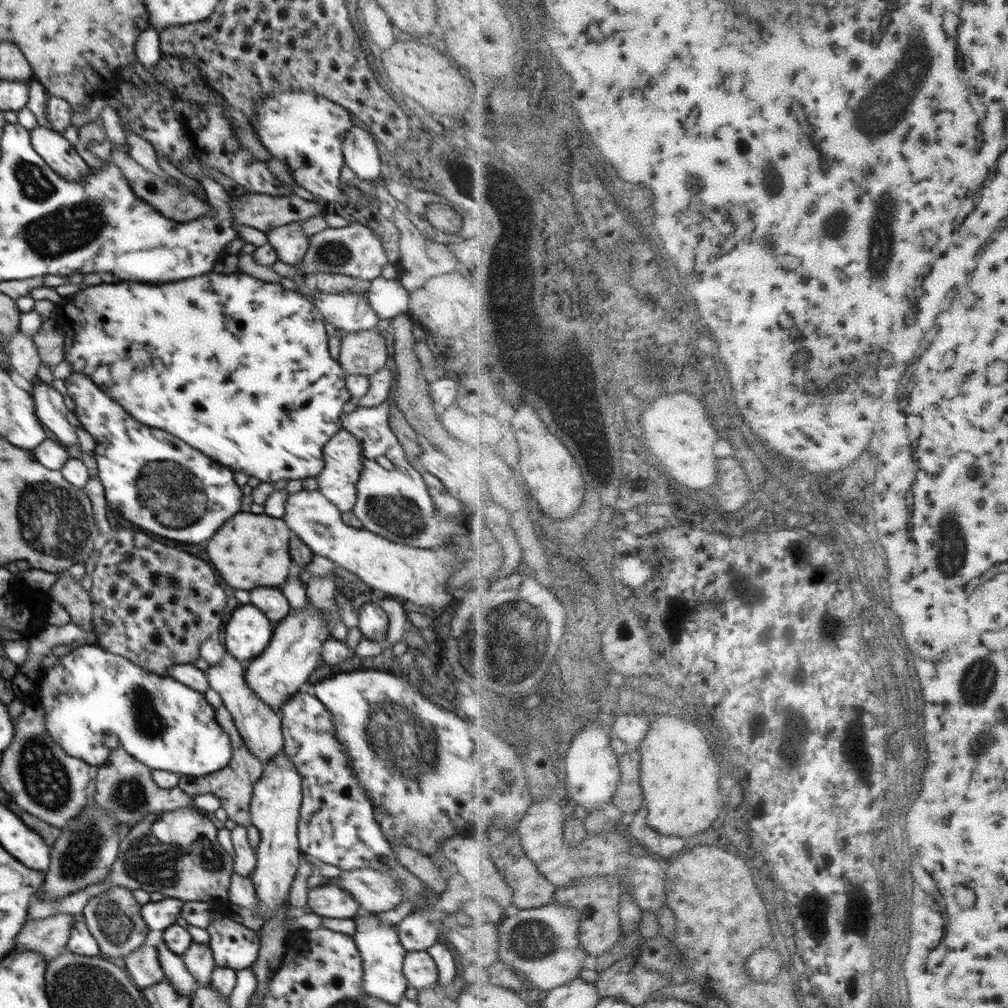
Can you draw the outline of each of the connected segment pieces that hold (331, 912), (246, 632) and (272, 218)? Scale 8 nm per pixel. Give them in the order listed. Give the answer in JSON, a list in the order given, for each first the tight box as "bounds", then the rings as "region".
[{"bounds":[307,884,360,919],"region":[[[331,884],[309,889],[307,904],[312,913],[328,918],[354,919],[360,909],[349,892]]]},{"bounds":[223,606,275,661],"region":[[[239,606],[223,625],[227,652],[239,661],[260,656],[272,638],[275,624],[256,606]]]},{"bounds":[231,192,320,232],"region":[[[246,192],[231,197],[231,213],[233,224],[252,226],[262,232],[268,232],[271,228],[312,218],[320,214],[320,206],[294,194],[270,196]]]}]

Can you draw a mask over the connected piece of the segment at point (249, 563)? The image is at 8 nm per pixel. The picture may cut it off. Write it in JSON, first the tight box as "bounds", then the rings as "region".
{"bounds":[208,512,290,590],"region":[[[238,512],[208,542],[208,556],[228,586],[236,590],[254,590],[258,586],[278,586],[288,578],[290,530],[280,518],[266,514]]]}

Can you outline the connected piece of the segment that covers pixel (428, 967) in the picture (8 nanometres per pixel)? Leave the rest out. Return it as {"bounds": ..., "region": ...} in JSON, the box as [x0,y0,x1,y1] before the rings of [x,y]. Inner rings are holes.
{"bounds":[403,951,439,990],"region":[[[426,951],[406,952],[403,964],[403,973],[409,982],[407,985],[410,988],[416,988],[418,990],[435,986],[439,980],[439,970],[437,969],[437,964]]]}

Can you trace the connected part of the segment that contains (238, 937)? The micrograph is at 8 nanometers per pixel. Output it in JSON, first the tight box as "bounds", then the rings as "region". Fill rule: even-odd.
{"bounds":[205,915,260,971],"region":[[[219,915],[205,928],[209,932],[209,947],[215,960],[216,967],[227,966],[235,971],[248,968],[258,960],[260,933],[236,923],[227,916]]]}

